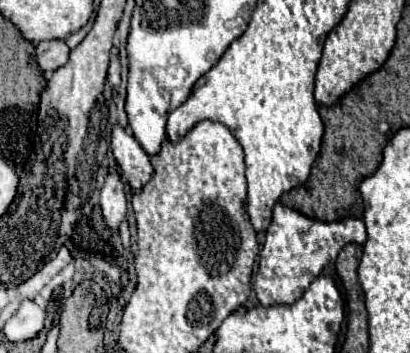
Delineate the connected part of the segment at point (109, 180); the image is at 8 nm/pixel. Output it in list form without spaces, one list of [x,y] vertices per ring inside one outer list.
[[[112,169],[106,175],[104,187],[100,189],[100,207],[102,207],[102,215],[106,219],[106,225],[112,229],[118,229],[120,223],[126,217],[126,187],[124,181],[120,177],[120,173],[116,169]]]

